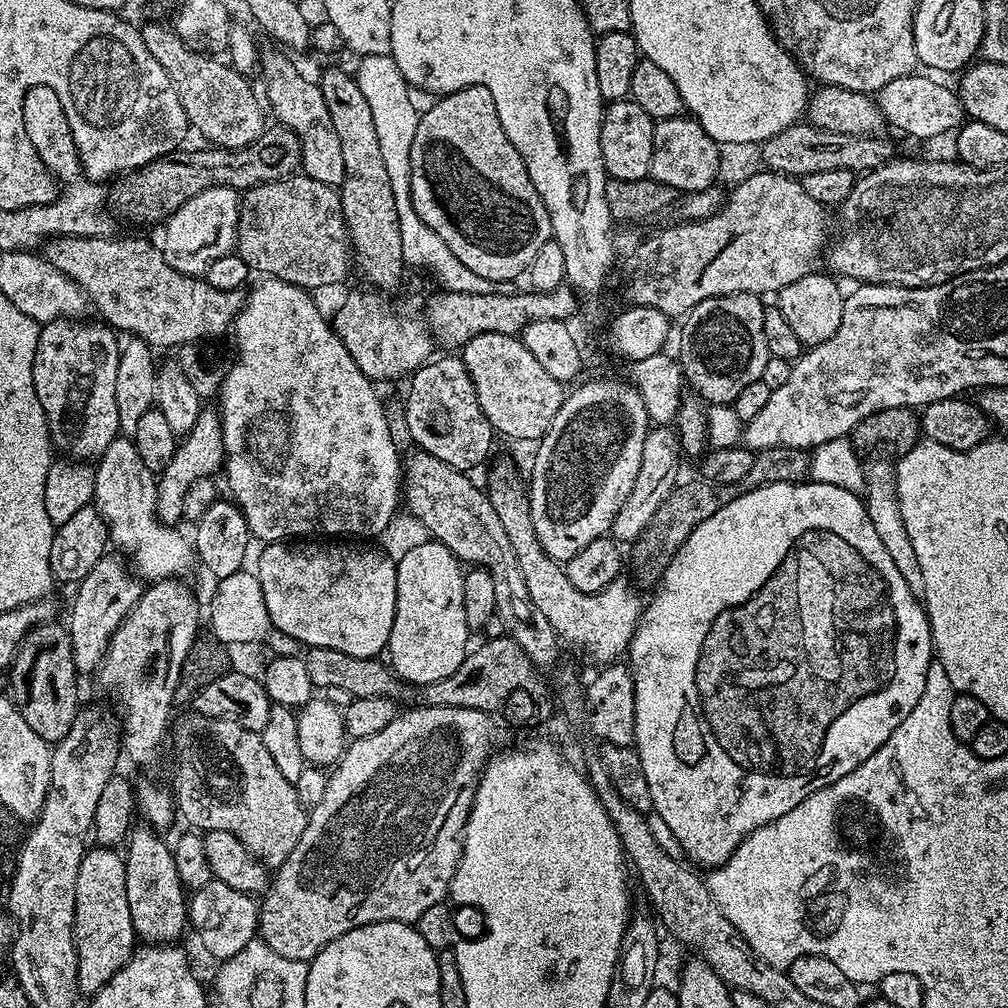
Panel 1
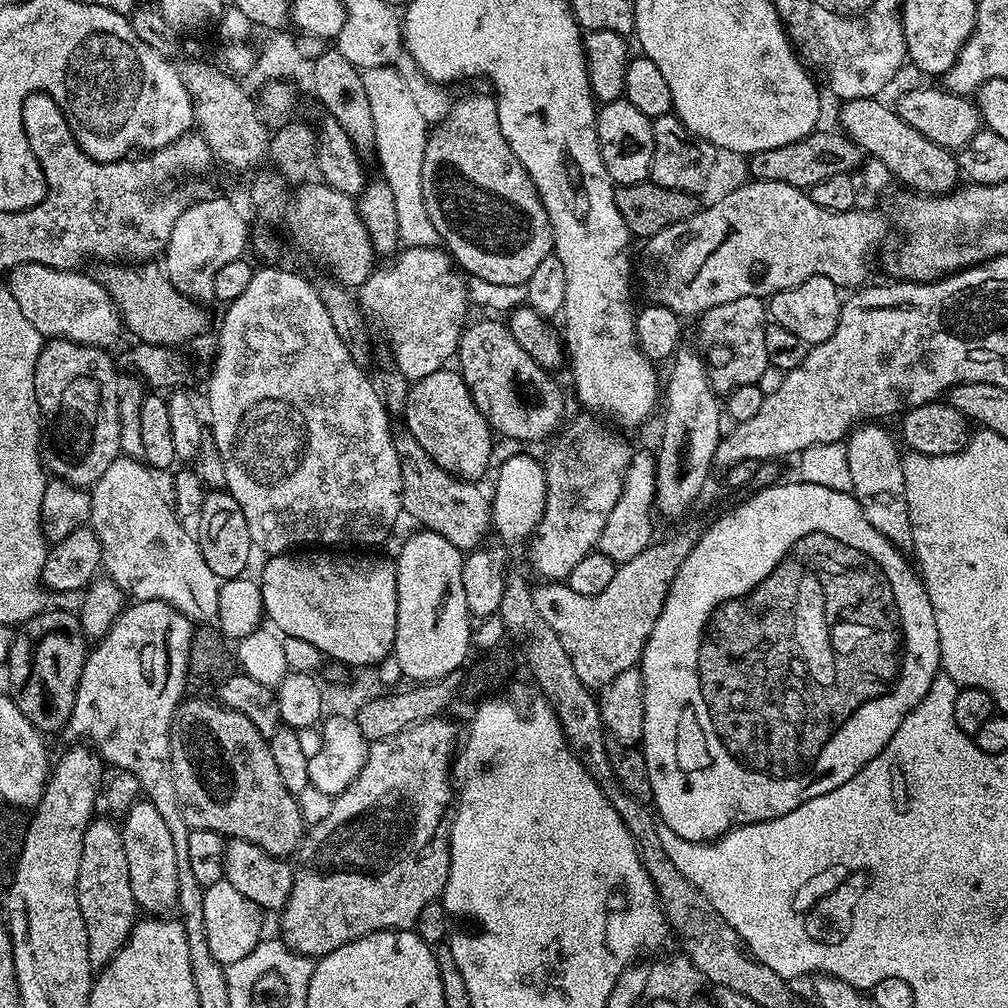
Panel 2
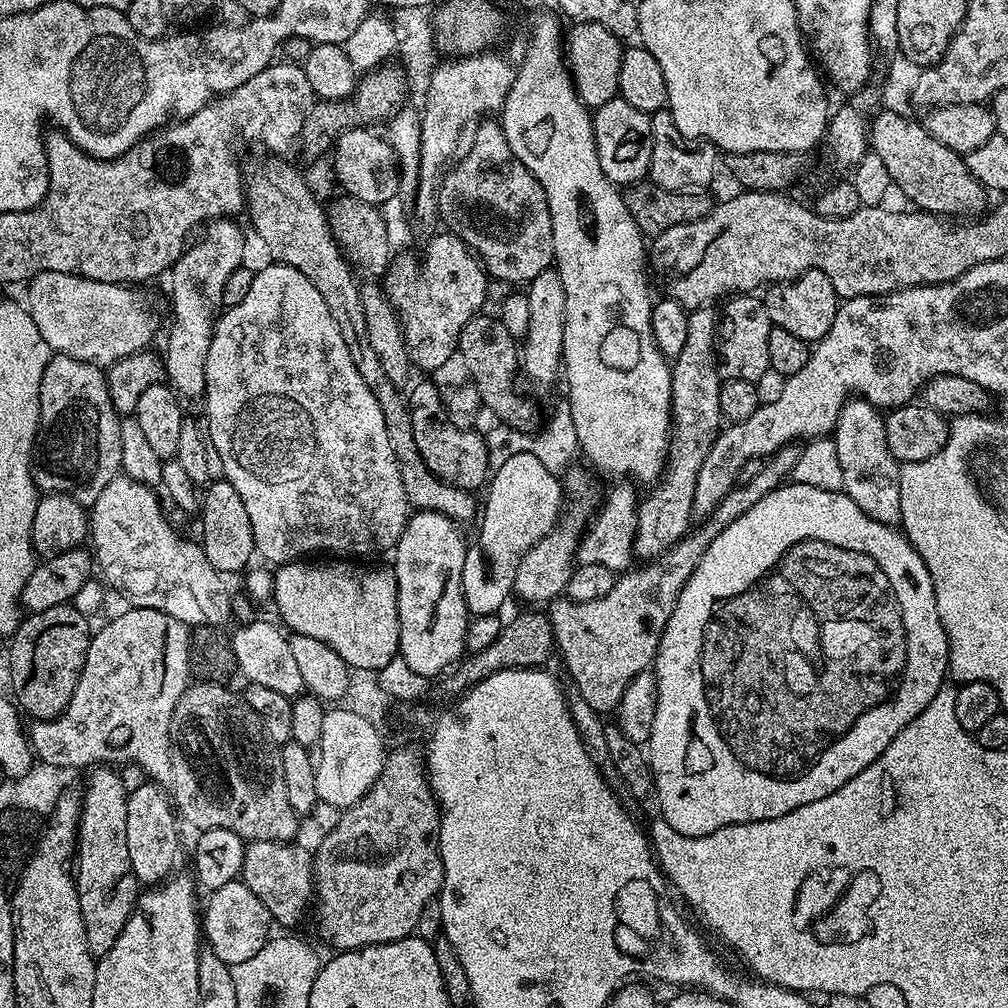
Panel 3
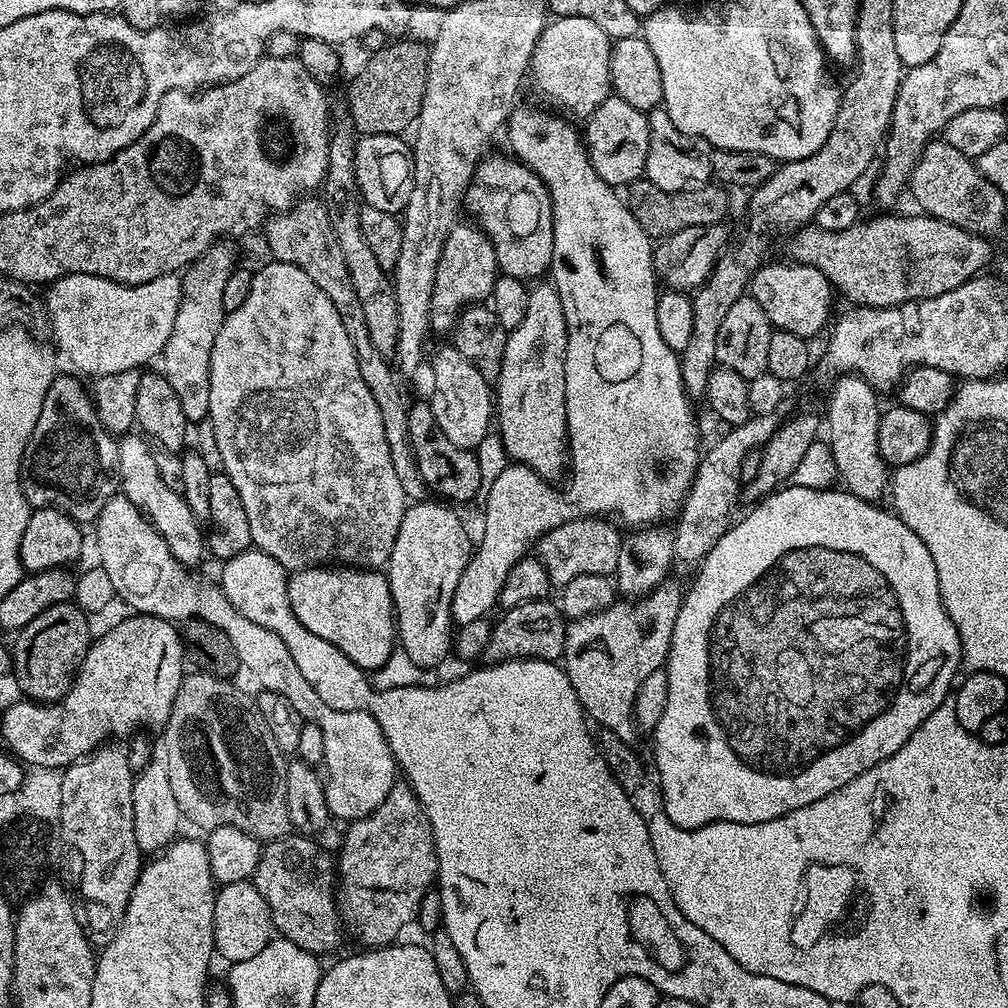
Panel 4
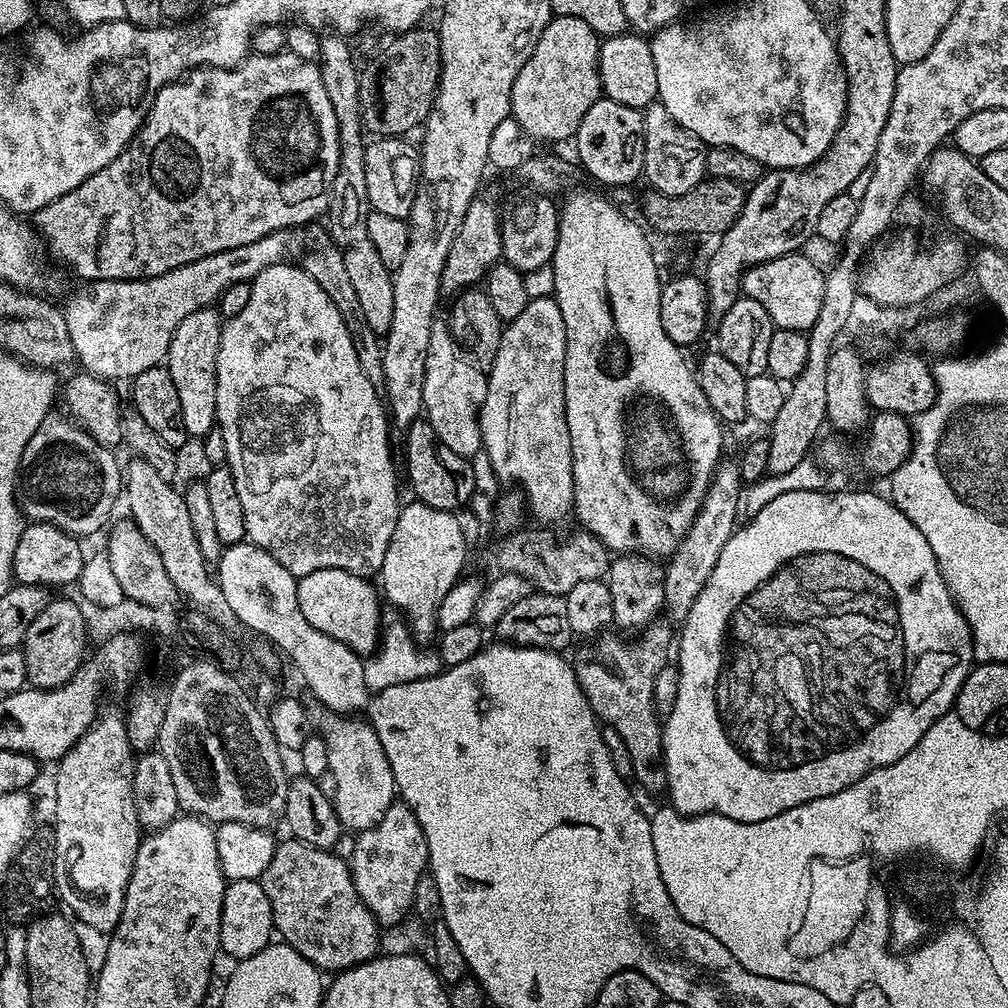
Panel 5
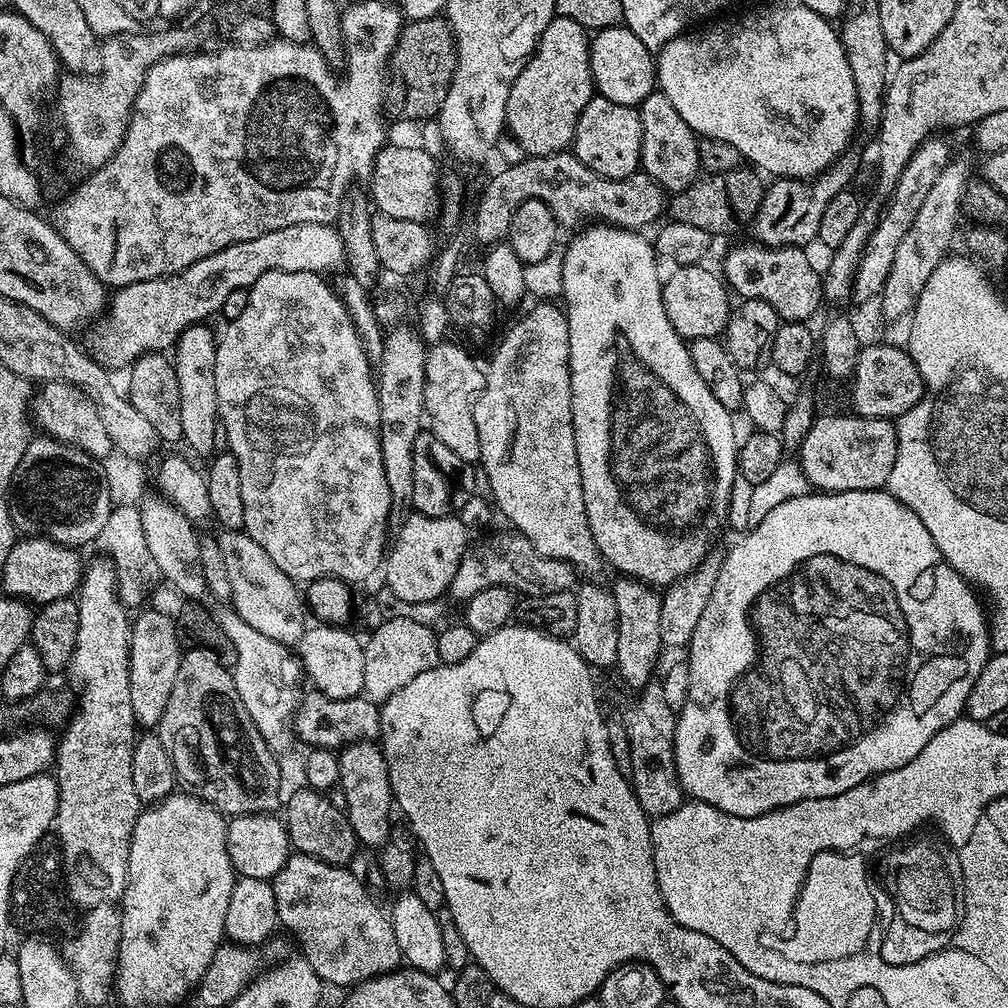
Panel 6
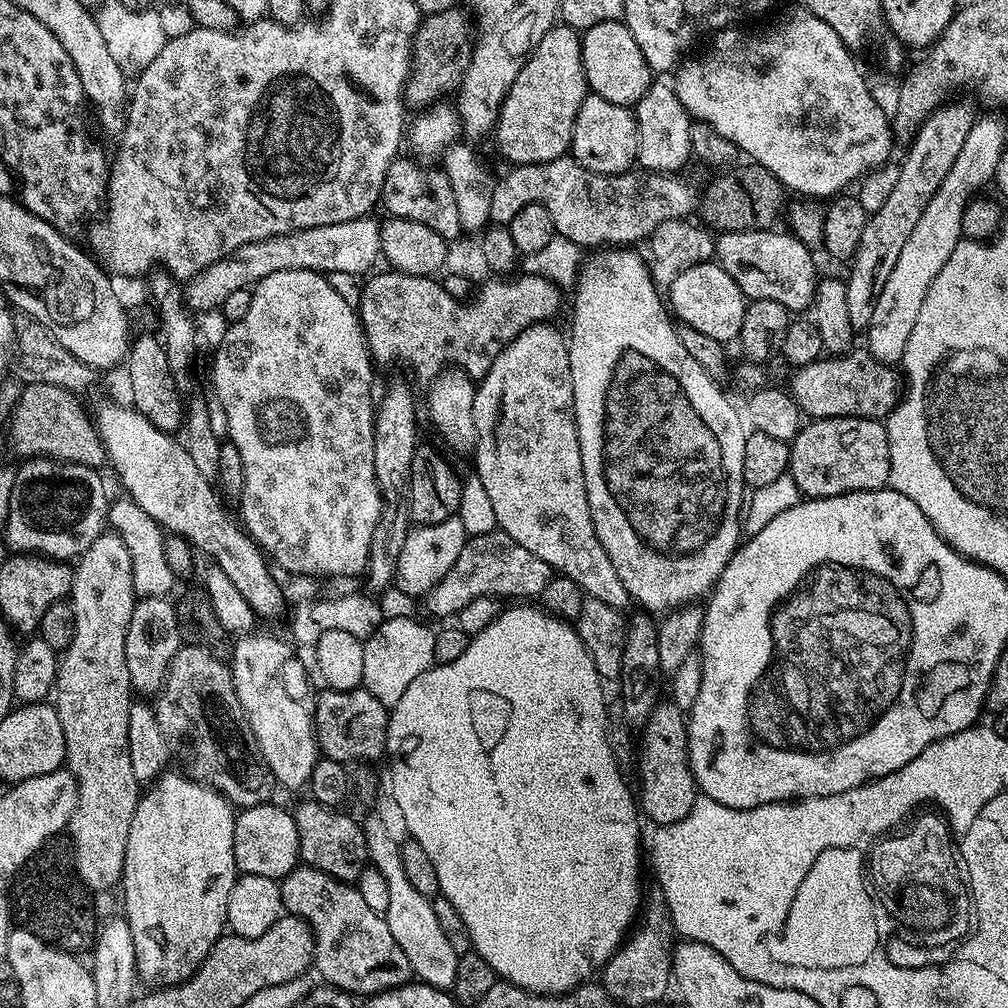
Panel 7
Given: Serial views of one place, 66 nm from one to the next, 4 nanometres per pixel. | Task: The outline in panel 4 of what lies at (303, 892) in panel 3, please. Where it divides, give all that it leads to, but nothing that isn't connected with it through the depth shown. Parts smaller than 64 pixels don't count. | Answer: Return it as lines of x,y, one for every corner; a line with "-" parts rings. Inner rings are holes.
289,834
277,840
267,841
260,849
260,861
252,876
258,894
266,898
272,911
272,927
283,939
302,946
302,950
313,954
332,952
340,944
342,921
338,911
338,896
334,889
338,884
338,872
334,867
334,856
315,844
315,839
304,834

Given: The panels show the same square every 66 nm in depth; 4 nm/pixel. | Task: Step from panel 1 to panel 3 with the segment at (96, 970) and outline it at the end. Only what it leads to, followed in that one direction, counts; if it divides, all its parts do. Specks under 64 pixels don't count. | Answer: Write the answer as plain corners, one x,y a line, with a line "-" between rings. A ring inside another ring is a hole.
96,766
88,774
88,785
82,791
80,805
78,863
75,865
74,875
76,892
80,895
78,906
82,910
82,922
86,926
88,950
99,958
106,954
106,950
110,950
110,946
114,946
114,942
118,942
122,926
126,926
131,918
138,899
138,881
130,864
130,849
126,846
126,802
129,792
122,786
122,778
115,767

